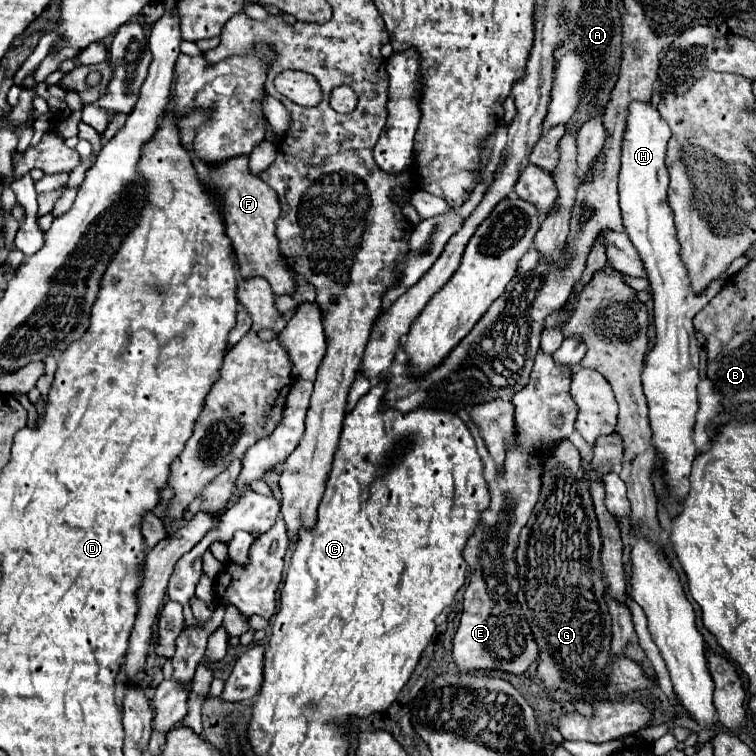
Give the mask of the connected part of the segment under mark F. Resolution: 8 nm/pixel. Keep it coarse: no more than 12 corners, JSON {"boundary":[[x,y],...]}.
{"boundary":[[249,158],[207,166],[243,280],[265,278],[293,296],[281,254],[277,192]]}

